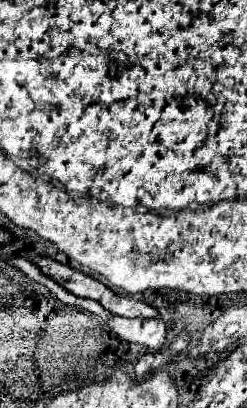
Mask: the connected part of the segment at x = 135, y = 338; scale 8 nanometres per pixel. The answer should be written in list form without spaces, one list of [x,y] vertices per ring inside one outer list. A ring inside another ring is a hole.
[[[112,316],[108,326],[126,342],[140,344],[150,352],[158,352],[166,344],[166,324],[160,318],[122,318]]]

